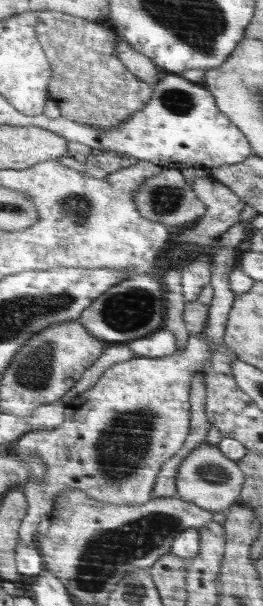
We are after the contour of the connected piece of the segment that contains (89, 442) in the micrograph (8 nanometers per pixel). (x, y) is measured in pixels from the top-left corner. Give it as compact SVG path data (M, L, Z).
M236 247L218 248L212 256L211 285L215 297L212 301L207 331L198 335L189 335L184 351L167 357L136 357L131 361L112 366L100 376L88 392L84 392L67 405L64 421L58 427L27 432L16 440L16 453L29 457L32 451L42 457L48 465L48 475L43 480L32 478L24 485L28 505L27 515L23 517L19 529L19 540L28 547L37 547L35 533L37 525L44 519L49 520L54 511L55 497L69 489L80 489L96 501L112 505L144 505L152 499L155 481L163 470L163 465L186 443L190 435L191 419L191 384L196 374L203 374L204 362L211 357L208 346L222 344L227 325L227 317L235 300L235 293L230 289L229 271L239 265Z

